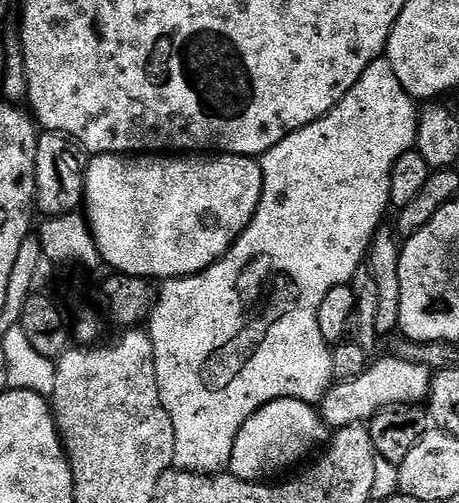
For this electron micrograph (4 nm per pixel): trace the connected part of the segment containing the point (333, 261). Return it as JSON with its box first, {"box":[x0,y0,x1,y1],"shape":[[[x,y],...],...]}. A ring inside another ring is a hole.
{"box":[148,59,419,474],"shape":[[[384,59],[373,60],[364,70],[364,74],[344,94],[344,98],[328,114],[324,114],[316,122],[296,130],[272,150],[260,157],[262,165],[262,193],[259,205],[250,225],[240,234],[238,241],[227,250],[212,266],[208,266],[197,276],[180,276],[176,280],[167,280],[157,289],[148,321],[148,331],[152,338],[154,357],[156,358],[156,382],[160,390],[160,398],[164,410],[170,413],[170,421],[174,427],[176,446],[174,447],[175,469],[184,472],[201,472],[218,474],[229,465],[232,458],[232,446],[236,442],[236,434],[256,410],[260,410],[268,402],[292,398],[307,402],[321,401],[323,394],[335,383],[332,370],[332,348],[327,344],[324,334],[320,334],[320,302],[328,295],[328,290],[336,290],[336,286],[344,286],[353,280],[356,270],[363,267],[368,256],[368,249],[375,232],[383,223],[382,215],[390,203],[390,175],[392,166],[404,153],[415,147],[418,138],[419,105],[400,86],[400,78],[392,70],[392,66]]]}

